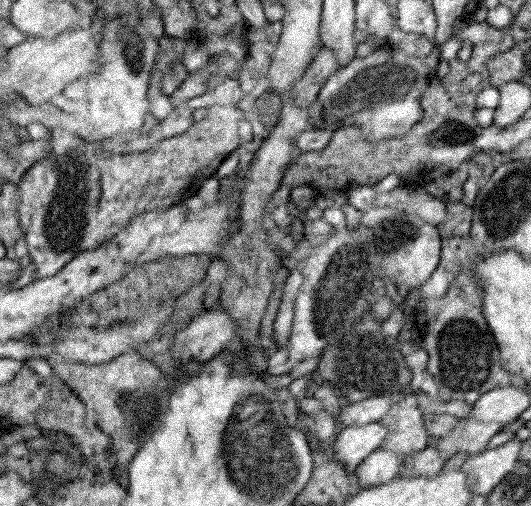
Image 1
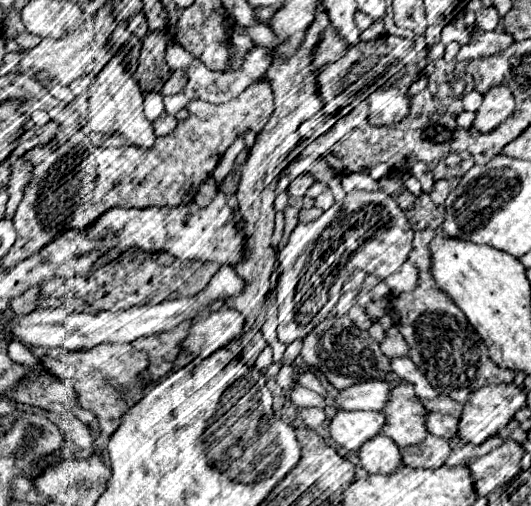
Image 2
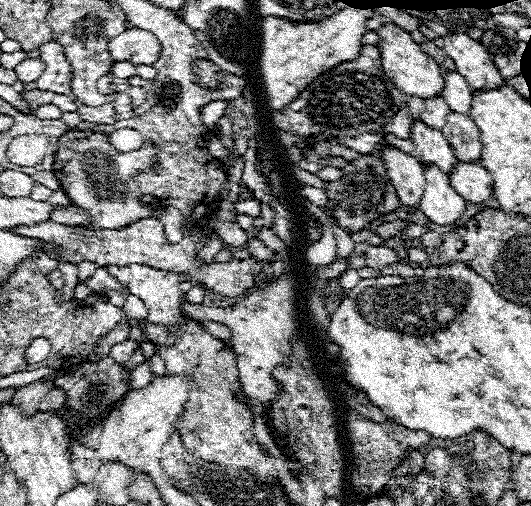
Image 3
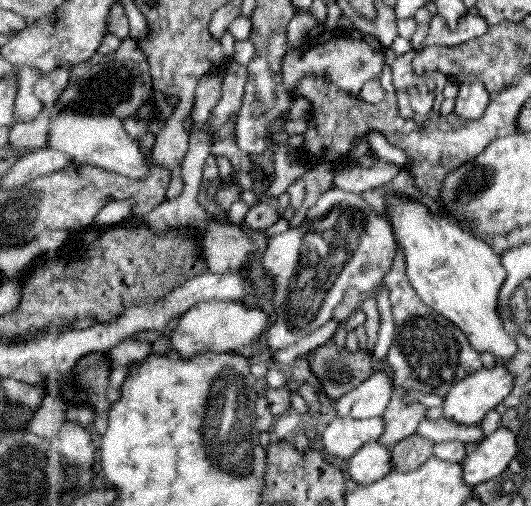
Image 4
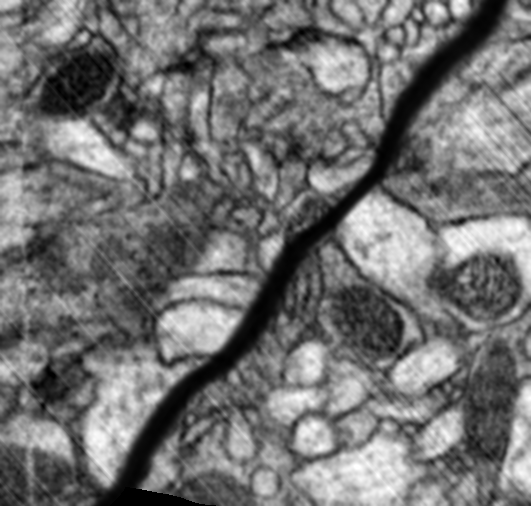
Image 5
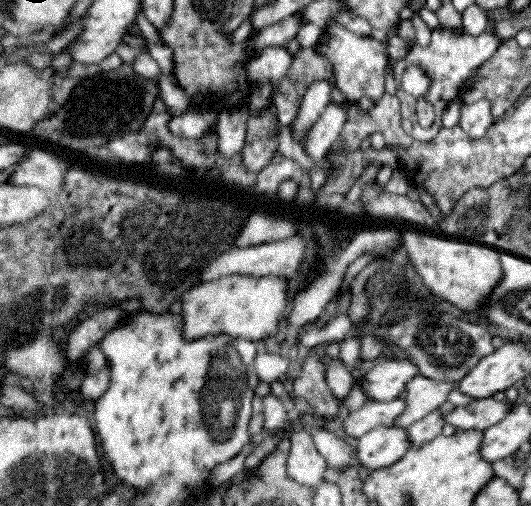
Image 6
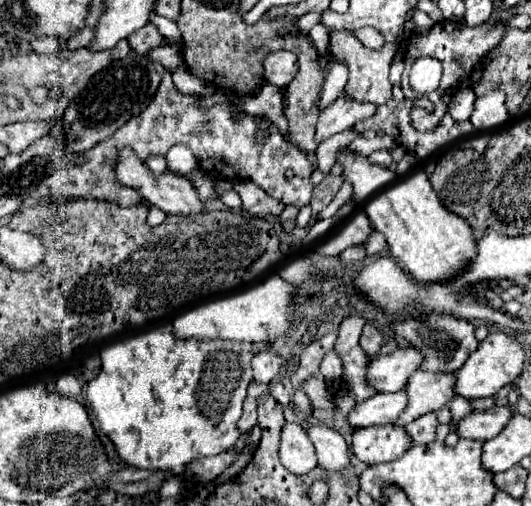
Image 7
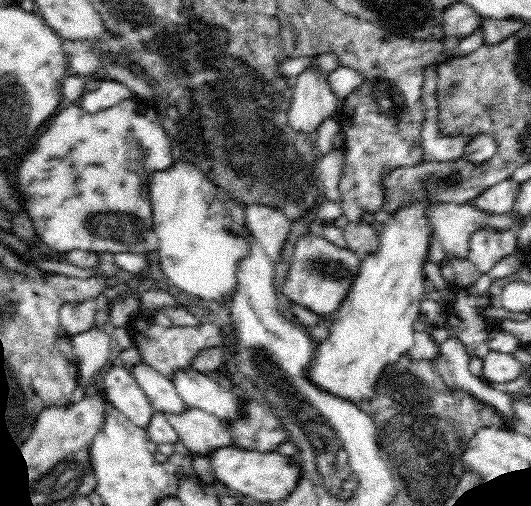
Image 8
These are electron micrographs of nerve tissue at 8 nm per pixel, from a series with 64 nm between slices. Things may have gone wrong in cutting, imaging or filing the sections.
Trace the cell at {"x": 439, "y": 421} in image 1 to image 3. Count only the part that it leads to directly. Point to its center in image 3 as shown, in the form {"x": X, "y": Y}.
{"x": 435, "y": 115}

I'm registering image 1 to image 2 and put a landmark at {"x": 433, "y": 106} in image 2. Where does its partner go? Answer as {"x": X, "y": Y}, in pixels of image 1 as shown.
{"x": 450, "y": 105}

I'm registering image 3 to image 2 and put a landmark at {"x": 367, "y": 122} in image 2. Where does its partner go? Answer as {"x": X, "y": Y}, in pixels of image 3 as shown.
{"x": 170, "y": 178}

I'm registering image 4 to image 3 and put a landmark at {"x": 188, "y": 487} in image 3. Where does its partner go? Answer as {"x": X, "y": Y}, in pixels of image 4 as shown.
{"x": 22, "y": 173}

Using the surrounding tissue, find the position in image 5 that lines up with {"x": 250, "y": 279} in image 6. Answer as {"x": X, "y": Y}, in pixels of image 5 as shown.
{"x": 225, "y": 303}

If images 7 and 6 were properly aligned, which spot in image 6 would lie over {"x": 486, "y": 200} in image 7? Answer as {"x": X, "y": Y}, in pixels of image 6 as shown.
{"x": 494, "y": 236}

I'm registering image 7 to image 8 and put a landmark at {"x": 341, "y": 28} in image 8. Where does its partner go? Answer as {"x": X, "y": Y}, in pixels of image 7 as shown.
{"x": 126, "y": 145}

